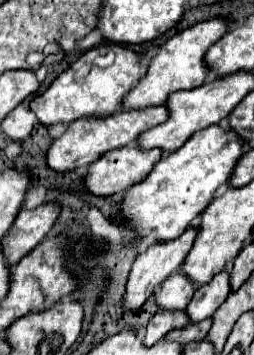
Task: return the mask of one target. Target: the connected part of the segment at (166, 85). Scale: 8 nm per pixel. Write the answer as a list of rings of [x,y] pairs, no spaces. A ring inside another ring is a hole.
[[[214,18],[214,20],[198,22],[198,24],[182,30],[182,32],[176,32],[172,38],[168,38],[160,46],[158,54],[150,60],[150,66],[148,66],[144,78],[140,78],[136,88],[132,88],[124,96],[122,110],[160,106],[160,104],[164,104],[168,94],[178,92],[178,90],[192,90],[192,88],[198,88],[200,84],[204,84],[204,80],[210,72],[204,66],[204,52],[208,50],[208,46],[212,46],[216,40],[220,40],[226,30],[228,30],[228,24],[220,18]]]

